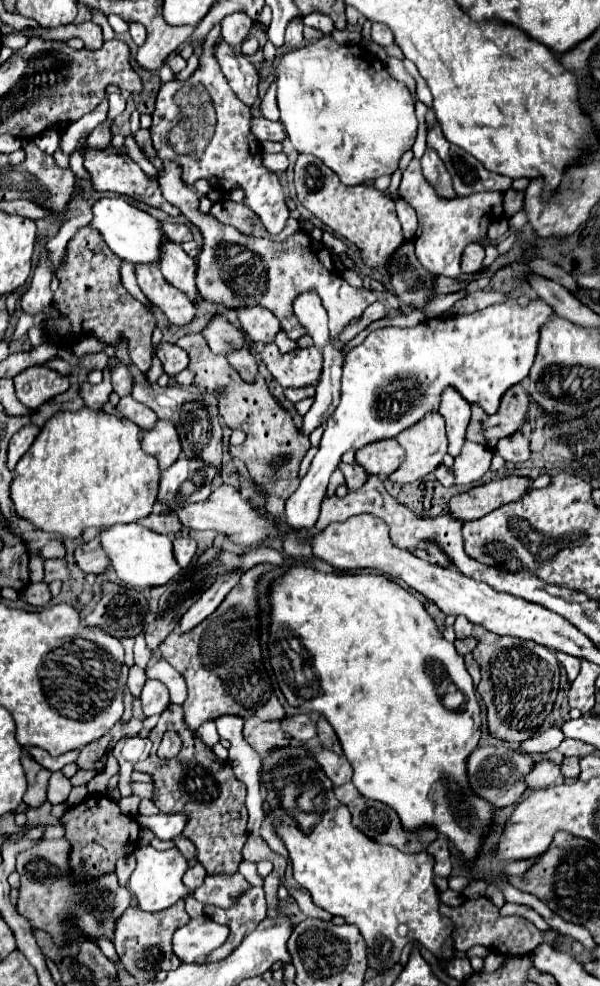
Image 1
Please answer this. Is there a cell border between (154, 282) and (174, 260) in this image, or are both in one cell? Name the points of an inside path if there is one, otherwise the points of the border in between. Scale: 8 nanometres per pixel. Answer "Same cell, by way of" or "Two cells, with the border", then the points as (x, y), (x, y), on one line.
Two cells, with the border (158, 266), (163, 277), (174, 288), (180, 289), (185, 293), (193, 302), (193, 305), (197, 307)

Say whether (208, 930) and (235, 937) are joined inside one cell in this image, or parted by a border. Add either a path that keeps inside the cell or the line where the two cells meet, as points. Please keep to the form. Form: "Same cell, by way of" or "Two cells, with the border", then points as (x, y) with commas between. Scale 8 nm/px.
Two cells, with the border (203, 963), (209, 953), (218, 949), (227, 940), (230, 933), (230, 929), (226, 928), (226, 925), (221, 925), (204, 916)

